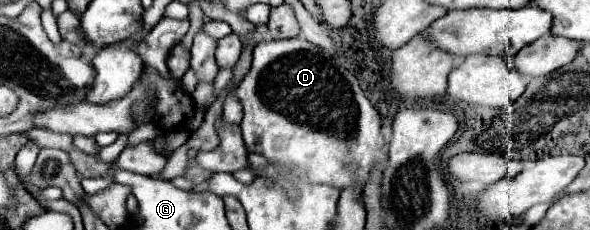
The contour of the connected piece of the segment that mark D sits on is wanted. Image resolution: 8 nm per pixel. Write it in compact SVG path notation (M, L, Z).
M280 39L280 41L262 41L254 47L254 53L252 53L252 67L250 71L246 73L244 81L238 85L236 89L238 93L238 99L244 107L244 119L242 119L242 135L244 135L244 143L248 147L250 153L260 153L264 155L270 163L278 165L278 167L284 167L284 169L294 169L294 171L300 171L310 183L324 183L324 185L332 185L336 187L338 191L344 191L344 189L350 189L350 187L360 187L364 189L368 179L370 179L370 171L380 163L384 165L386 163L386 143L384 143L384 137L380 133L380 127L382 127L382 121L380 121L380 113L374 109L374 105L366 99L364 91L360 89L360 83L356 79L356 75L352 71L348 71L346 67L342 67L330 53L322 51L320 47L304 41L304 39Z

